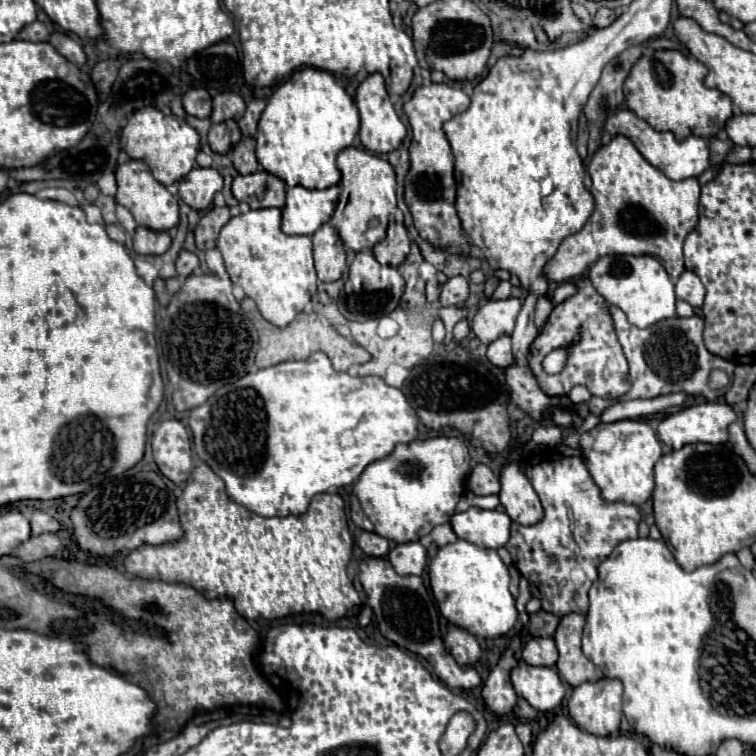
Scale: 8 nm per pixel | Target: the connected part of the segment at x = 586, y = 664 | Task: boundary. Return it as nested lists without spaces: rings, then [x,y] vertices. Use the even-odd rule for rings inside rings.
[[[566,614],[562,616],[556,632],[554,632],[554,642],[558,646],[558,674],[560,678],[570,684],[572,688],[582,684],[582,682],[598,682],[602,678],[600,668],[596,668],[580,648],[580,638],[582,638],[582,628],[584,628],[584,616],[582,614]]]

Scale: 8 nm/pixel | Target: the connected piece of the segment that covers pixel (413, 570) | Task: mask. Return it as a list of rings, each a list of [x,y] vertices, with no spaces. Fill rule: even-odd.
[[[408,542],[404,546],[394,546],[388,552],[388,560],[392,562],[394,570],[402,576],[422,574],[426,566],[426,548],[422,546],[422,542]]]

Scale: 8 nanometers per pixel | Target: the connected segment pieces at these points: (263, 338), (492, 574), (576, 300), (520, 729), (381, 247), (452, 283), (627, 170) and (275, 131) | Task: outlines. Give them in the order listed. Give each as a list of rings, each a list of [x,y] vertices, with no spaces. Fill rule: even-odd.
[[[252,298],[242,300],[242,310],[254,322],[254,326],[258,328],[258,334],[260,334],[260,348],[256,352],[256,366],[258,368],[268,368],[268,366],[274,366],[274,364],[280,364],[280,362],[286,362],[286,360],[306,360],[314,352],[326,352],[336,370],[348,370],[354,364],[364,364],[364,362],[370,360],[370,352],[366,348],[362,348],[362,346],[350,342],[348,338],[340,336],[334,330],[334,326],[326,324],[314,312],[312,314],[300,312],[286,328],[278,328],[278,326],[274,326],[268,320],[262,318],[262,314],[258,312]]]
[[[466,540],[442,546],[430,560],[430,588],[442,616],[474,636],[498,638],[510,632],[518,620],[514,598],[508,590],[510,574],[496,550],[478,548]]]
[[[588,278],[578,280],[578,288],[580,290],[576,296],[570,296],[568,300],[556,304],[554,310],[550,312],[548,322],[538,332],[534,342],[530,344],[528,366],[534,374],[540,390],[548,396],[568,396],[574,386],[582,384],[592,392],[592,396],[600,396],[604,400],[618,400],[620,396],[624,396],[630,390],[630,378],[628,378],[628,362],[626,362],[622,346],[616,338],[614,322],[612,322],[612,316],[608,310],[610,304],[596,292],[596,288],[590,284]],[[576,332],[578,332],[580,340],[574,346],[574,350],[566,362],[566,368],[556,376],[546,374],[542,370],[544,356],[548,352],[552,352],[554,348],[572,342]]]
[[[520,722],[516,724],[516,733],[524,746],[530,746],[532,744],[533,732],[530,730],[528,723]]]
[[[396,222],[394,226],[390,226],[386,240],[378,242],[372,252],[381,265],[398,266],[402,264],[410,252],[410,238],[408,238],[404,224]]]
[[[464,276],[448,278],[440,294],[440,306],[460,306],[468,298],[468,280]]]
[[[614,136],[606,146],[600,146],[596,154],[588,162],[588,174],[592,178],[592,196],[594,196],[594,212],[584,224],[584,228],[562,240],[558,252],[546,262],[544,276],[550,282],[564,282],[580,276],[590,264],[594,264],[600,256],[608,254],[650,254],[656,256],[670,278],[676,282],[684,272],[684,256],[682,242],[686,234],[698,224],[698,200],[700,200],[700,184],[696,178],[688,180],[670,180],[658,168],[654,168],[626,136]]]
[[[318,68],[296,70],[275,88],[262,112],[256,136],[256,158],[266,172],[282,178],[290,188],[300,184],[322,190],[340,182],[336,156],[352,144],[358,128],[358,108],[330,72]]]

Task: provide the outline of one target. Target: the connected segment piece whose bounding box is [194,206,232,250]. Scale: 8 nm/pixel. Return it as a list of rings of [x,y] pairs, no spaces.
[[[228,206],[224,208],[210,208],[198,222],[196,230],[194,230],[194,236],[196,236],[196,246],[200,250],[212,250],[216,246],[216,240],[218,240],[218,234],[222,230],[222,226],[230,220],[230,210]]]

